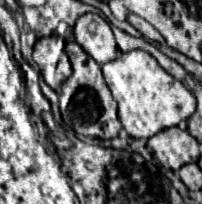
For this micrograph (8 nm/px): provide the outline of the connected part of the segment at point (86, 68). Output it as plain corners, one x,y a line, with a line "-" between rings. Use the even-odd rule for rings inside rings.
66,42
66,52
68,52
68,58
72,60
72,76
62,84
62,88
58,92
64,124
68,128
72,128
76,134
82,134
88,138
110,140
110,138
118,136
122,124
116,116
116,100
112,98
110,88
104,82
100,64
96,64
76,42

